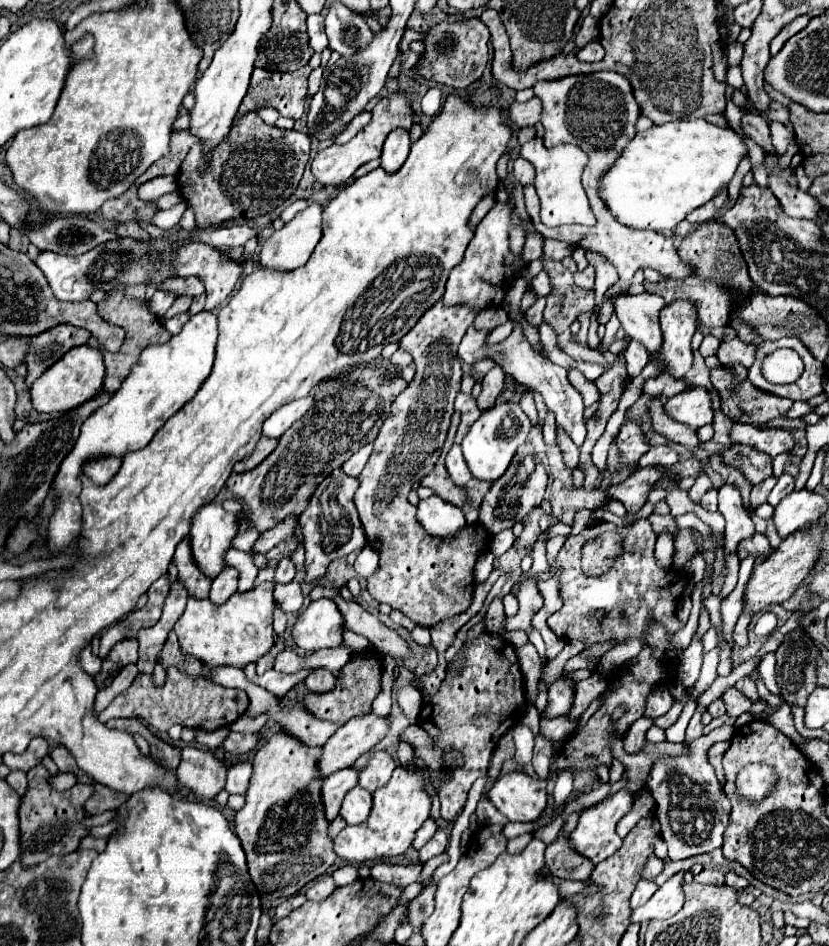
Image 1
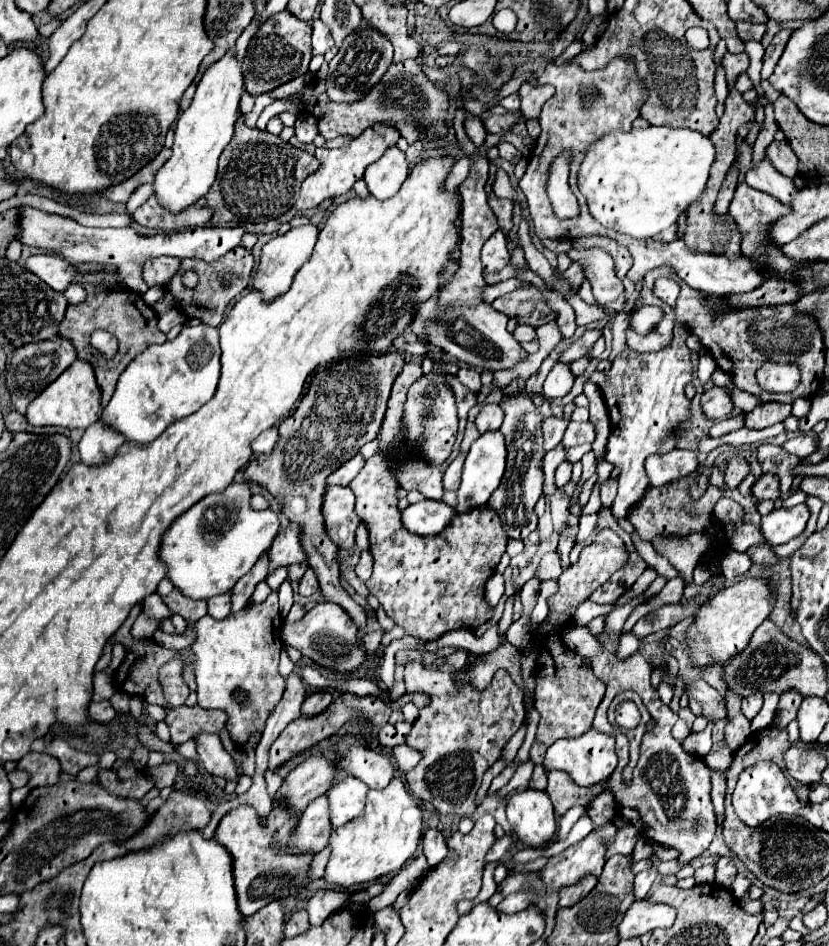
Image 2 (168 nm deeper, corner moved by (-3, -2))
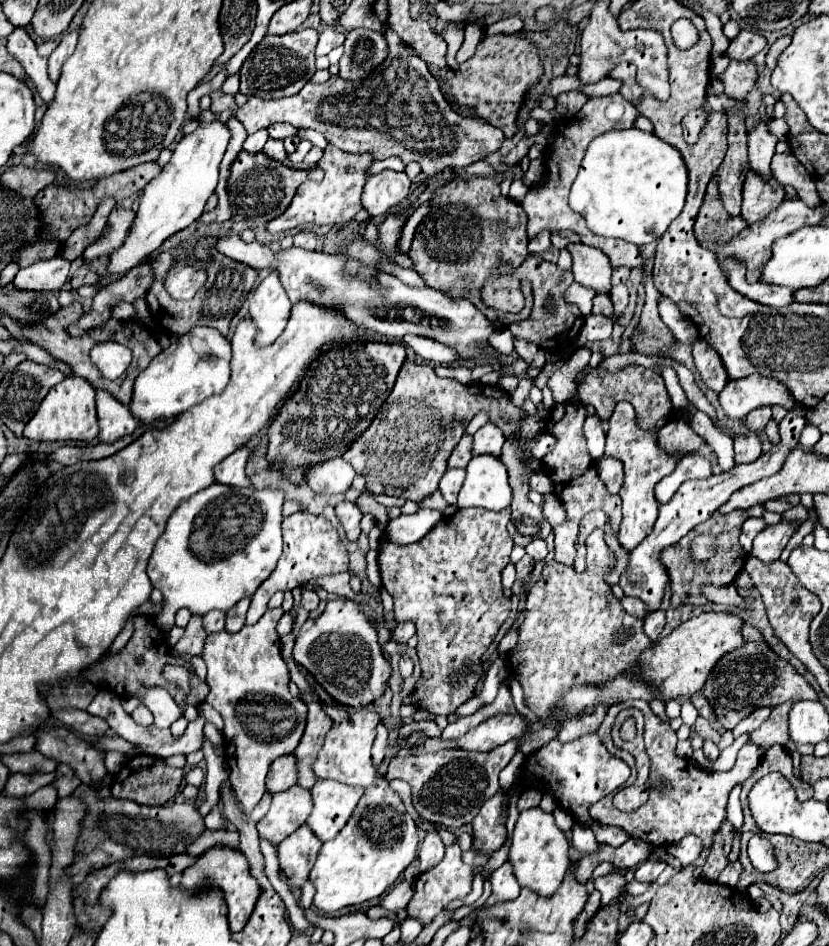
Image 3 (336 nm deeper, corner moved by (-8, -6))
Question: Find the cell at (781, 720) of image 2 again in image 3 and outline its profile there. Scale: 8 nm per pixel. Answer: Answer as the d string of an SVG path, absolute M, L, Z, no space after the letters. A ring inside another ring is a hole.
M788 705L774 707L772 715L766 719L766 723L762 723L762 727L752 731L750 741L758 743L762 747L770 747L770 745L776 745L776 743L786 745L790 741L790 735L788 735L788 713L790 713Z

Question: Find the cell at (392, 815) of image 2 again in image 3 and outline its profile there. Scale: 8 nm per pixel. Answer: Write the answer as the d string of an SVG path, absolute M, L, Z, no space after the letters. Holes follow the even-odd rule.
M380 777L364 791L346 827L322 845L316 865L310 871L310 879L316 887L314 905L324 913L334 913L342 907L380 897L414 861L418 841L420 837L412 815L406 811L400 795L388 787L384 777Z

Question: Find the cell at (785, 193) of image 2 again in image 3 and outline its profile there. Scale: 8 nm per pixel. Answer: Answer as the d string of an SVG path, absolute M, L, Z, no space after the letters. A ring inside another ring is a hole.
M767 106L766 113L768 113L768 117L760 119L760 123L754 127L754 131L748 133L748 159L750 159L750 169L754 173L762 175L762 179L774 179L774 175L770 171L770 161L772 161L778 139L766 127L766 121L774 118L773 106Z

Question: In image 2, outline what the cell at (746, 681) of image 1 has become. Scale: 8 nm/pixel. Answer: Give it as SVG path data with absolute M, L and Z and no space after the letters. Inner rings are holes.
M751 695L749 699L743 701L741 711L743 711L743 715L745 715L747 719L753 719L753 717L759 713L761 705L763 705L763 695Z

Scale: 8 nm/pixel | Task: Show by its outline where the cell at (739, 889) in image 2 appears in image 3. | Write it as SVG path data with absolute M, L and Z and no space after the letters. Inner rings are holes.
M738 861L730 863L718 877L718 883L722 883L724 887L738 887L738 879L742 875L742 865Z

